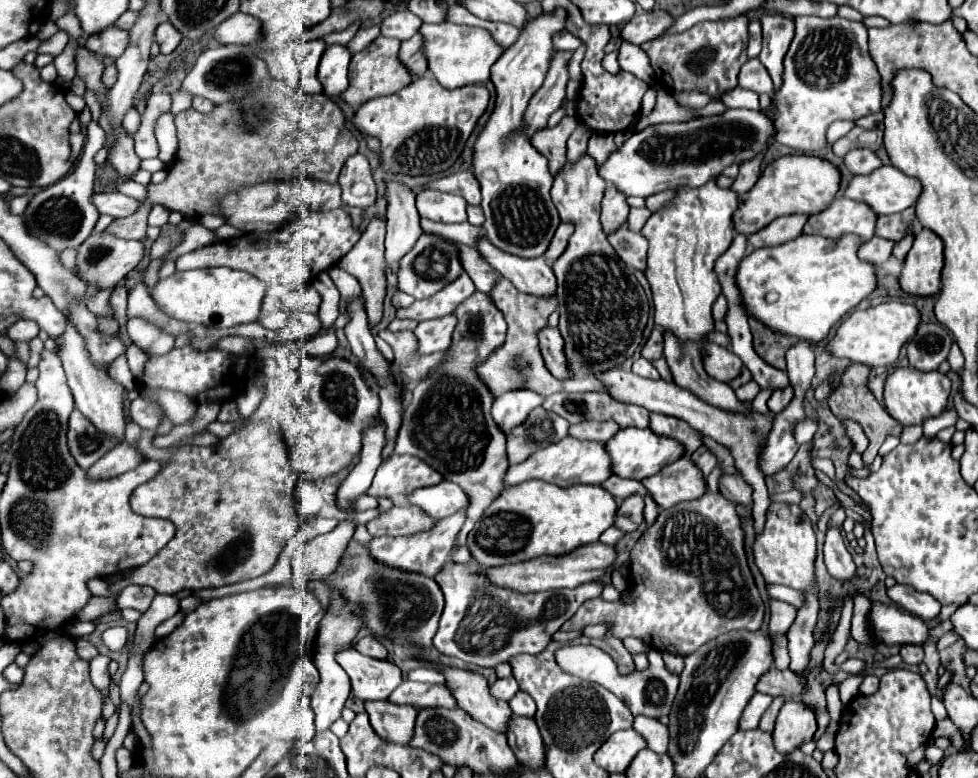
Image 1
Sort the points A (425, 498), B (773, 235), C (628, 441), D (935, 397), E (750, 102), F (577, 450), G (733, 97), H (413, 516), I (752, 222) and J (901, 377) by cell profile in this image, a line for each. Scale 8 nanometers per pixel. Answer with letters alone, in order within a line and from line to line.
A
B
C
D J
E G
F
H
I

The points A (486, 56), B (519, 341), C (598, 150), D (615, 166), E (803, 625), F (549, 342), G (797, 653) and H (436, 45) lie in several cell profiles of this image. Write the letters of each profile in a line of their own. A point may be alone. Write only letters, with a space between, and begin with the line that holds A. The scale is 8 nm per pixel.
A H
B
C
D
E G
F

